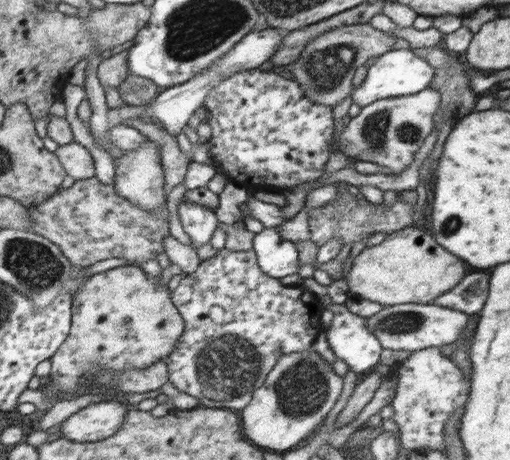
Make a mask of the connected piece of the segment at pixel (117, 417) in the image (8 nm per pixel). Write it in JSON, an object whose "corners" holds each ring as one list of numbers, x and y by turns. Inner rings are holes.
{"corners":[[120,398,101,401,79,410,62,422,61,436,73,442,99,442,116,435,125,424,127,406]]}

